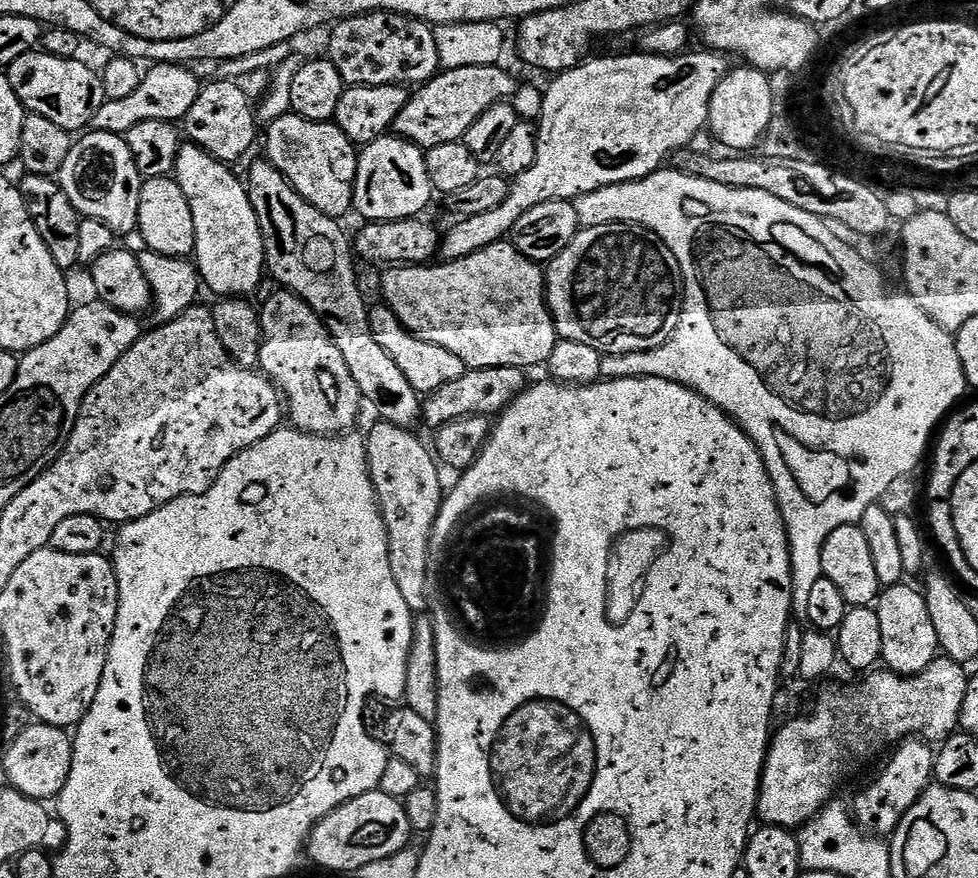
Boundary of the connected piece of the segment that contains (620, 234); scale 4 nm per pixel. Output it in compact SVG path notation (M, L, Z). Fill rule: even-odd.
M611 224L581 228L562 254L547 261L546 295L559 339L582 342L582 346L596 348L601 356L642 354L662 346L674 334L684 309L684 279L678 258L649 228Z

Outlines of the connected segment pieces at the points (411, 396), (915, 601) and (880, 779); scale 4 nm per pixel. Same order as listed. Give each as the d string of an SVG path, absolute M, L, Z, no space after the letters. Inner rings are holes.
M261 158L246 175L246 187L248 197L254 206L254 214L257 215L258 226L261 228L262 242L265 244L266 268L274 279L277 280L281 289L296 293L311 306L323 320L326 330L332 335L334 346L342 350L342 358L346 361L346 367L354 377L361 397L368 400L380 411L379 419L386 424L402 426L409 430L415 429L422 420L422 396L406 382L406 374L398 370L394 358L378 346L374 334L370 330L368 321L369 301L364 301L360 288L356 285L356 264L354 259L354 244L346 233L340 229L339 219L322 214L310 202L306 202L292 188L287 178L276 169L267 159Z
M911 583L887 585L874 605L882 626L882 660L897 676L918 675L934 663L940 652L938 634L934 634L934 622L930 622L930 610L924 601L923 591L908 584Z
M909 738L903 741L888 758L888 765L877 774L876 781L869 788L864 788L858 793L856 804L854 803L856 823L865 832L877 838L891 837L902 822L902 818L910 810L910 806L918 802L918 798L934 780L933 768L936 757L931 743L919 738Z

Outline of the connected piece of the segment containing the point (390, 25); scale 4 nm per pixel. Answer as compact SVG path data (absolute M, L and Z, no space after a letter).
M363 12L361 16L351 16L335 21L326 36L326 56L342 74L348 86L419 86L427 84L441 71L438 58L438 42L433 25L412 16L403 16L397 12Z

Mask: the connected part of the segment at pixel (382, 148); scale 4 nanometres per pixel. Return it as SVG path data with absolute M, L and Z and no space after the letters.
M385 134L359 149L356 181L352 195L355 215L368 222L378 220L411 220L428 208L434 197L430 174L426 174L425 149L395 134Z

